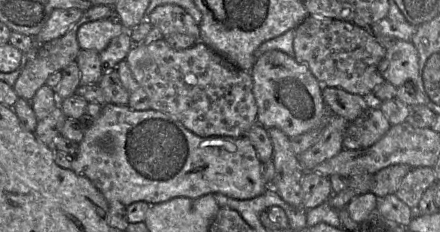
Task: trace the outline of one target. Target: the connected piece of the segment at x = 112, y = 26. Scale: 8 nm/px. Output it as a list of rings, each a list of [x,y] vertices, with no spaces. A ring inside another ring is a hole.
[[[98,20],[84,24],[78,31],[78,43],[81,49],[94,50],[100,53],[111,40],[127,31],[120,23],[110,20]]]

